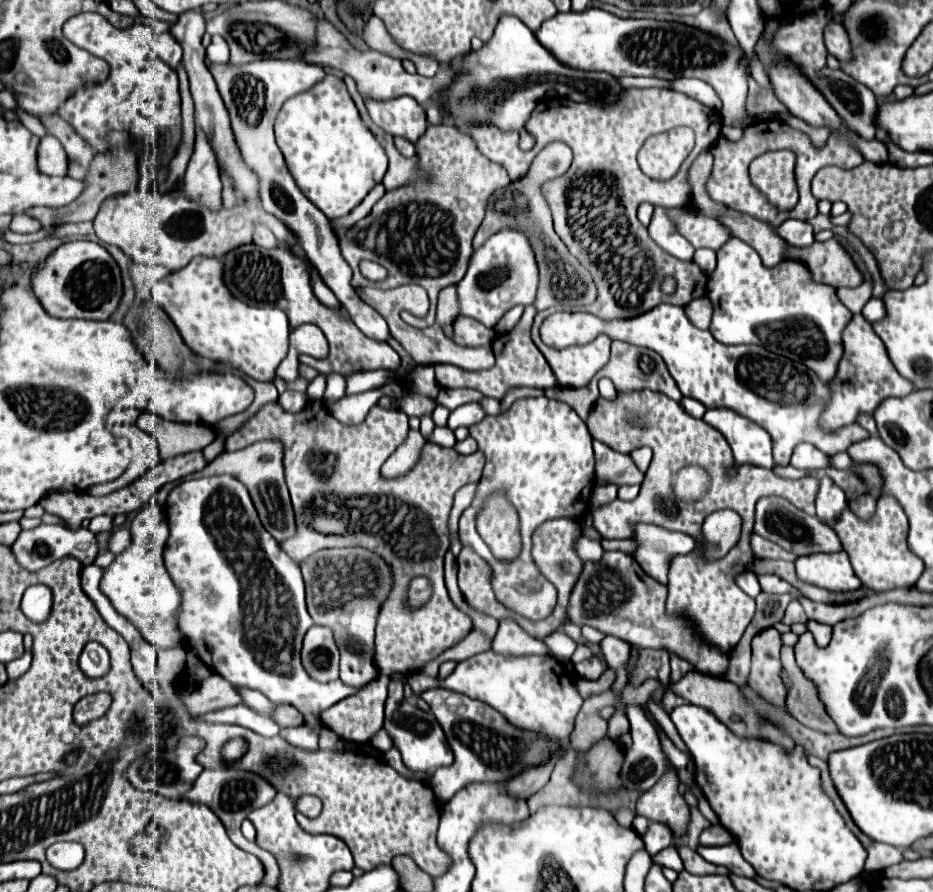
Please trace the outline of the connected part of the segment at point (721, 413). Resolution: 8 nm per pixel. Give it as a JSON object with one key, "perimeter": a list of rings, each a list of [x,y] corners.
{"perimeter":[[[727,408],[707,410],[703,420],[727,438],[737,464],[755,464],[769,470],[775,466],[771,456],[771,438],[761,426]]]}

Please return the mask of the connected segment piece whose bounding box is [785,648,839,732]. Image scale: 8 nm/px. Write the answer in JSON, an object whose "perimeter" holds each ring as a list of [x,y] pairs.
{"perimeter":[[[791,648],[785,650],[785,672],[791,680],[791,690],[787,698],[789,714],[807,728],[813,728],[819,732],[839,732],[839,728],[835,728],[835,722],[831,720],[831,716],[827,716],[827,710],[823,708],[823,702],[819,700],[819,692],[815,684],[811,684],[811,680],[807,680],[803,672],[799,672],[795,664],[795,654]]]}

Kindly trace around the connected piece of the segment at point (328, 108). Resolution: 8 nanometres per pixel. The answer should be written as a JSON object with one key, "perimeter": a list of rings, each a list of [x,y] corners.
{"perimeter":[[[327,76],[315,88],[287,100],[277,114],[275,136],[297,186],[329,220],[343,218],[361,204],[387,170],[383,146],[363,124],[345,82],[337,76]]]}

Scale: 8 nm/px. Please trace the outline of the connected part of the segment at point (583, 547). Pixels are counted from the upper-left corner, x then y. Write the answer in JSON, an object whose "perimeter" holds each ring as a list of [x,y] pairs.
{"perimeter":[[[581,535],[577,541],[577,554],[579,554],[579,558],[581,558],[583,562],[587,562],[587,560],[597,562],[597,560],[601,560],[601,558],[603,558],[605,550],[601,548],[600,542]]]}

